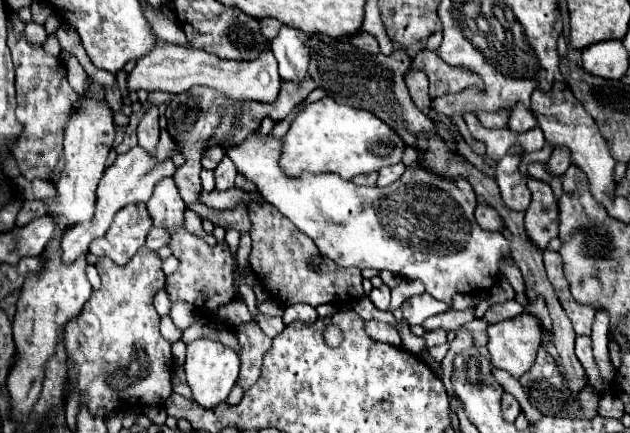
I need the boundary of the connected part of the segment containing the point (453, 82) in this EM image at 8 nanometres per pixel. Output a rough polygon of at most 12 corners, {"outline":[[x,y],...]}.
{"outline":[[418,52],[412,70],[430,68],[430,98],[484,86],[476,74]]}

